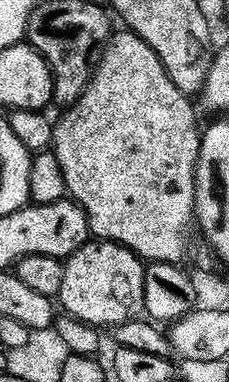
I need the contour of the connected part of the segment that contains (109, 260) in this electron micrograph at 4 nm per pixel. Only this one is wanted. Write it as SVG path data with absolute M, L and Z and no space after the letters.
M88 240L64 261L64 284L60 284L56 302L67 315L95 328L113 328L143 313L146 266L129 247L111 241Z

